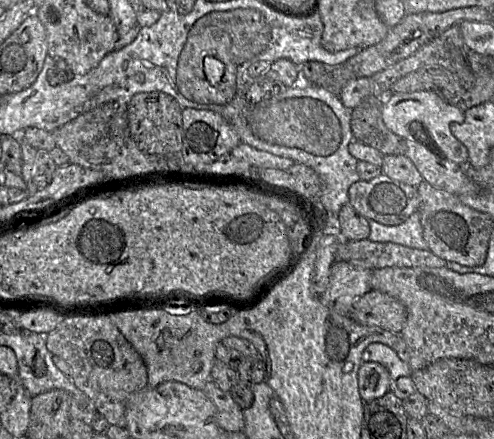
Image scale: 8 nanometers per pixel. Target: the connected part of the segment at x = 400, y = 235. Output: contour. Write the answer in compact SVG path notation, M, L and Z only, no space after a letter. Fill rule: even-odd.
M413 213L405 222L396 226L384 226L374 220L368 220L370 234L368 239L379 243L395 243L406 247L428 250L423 237L420 214Z

